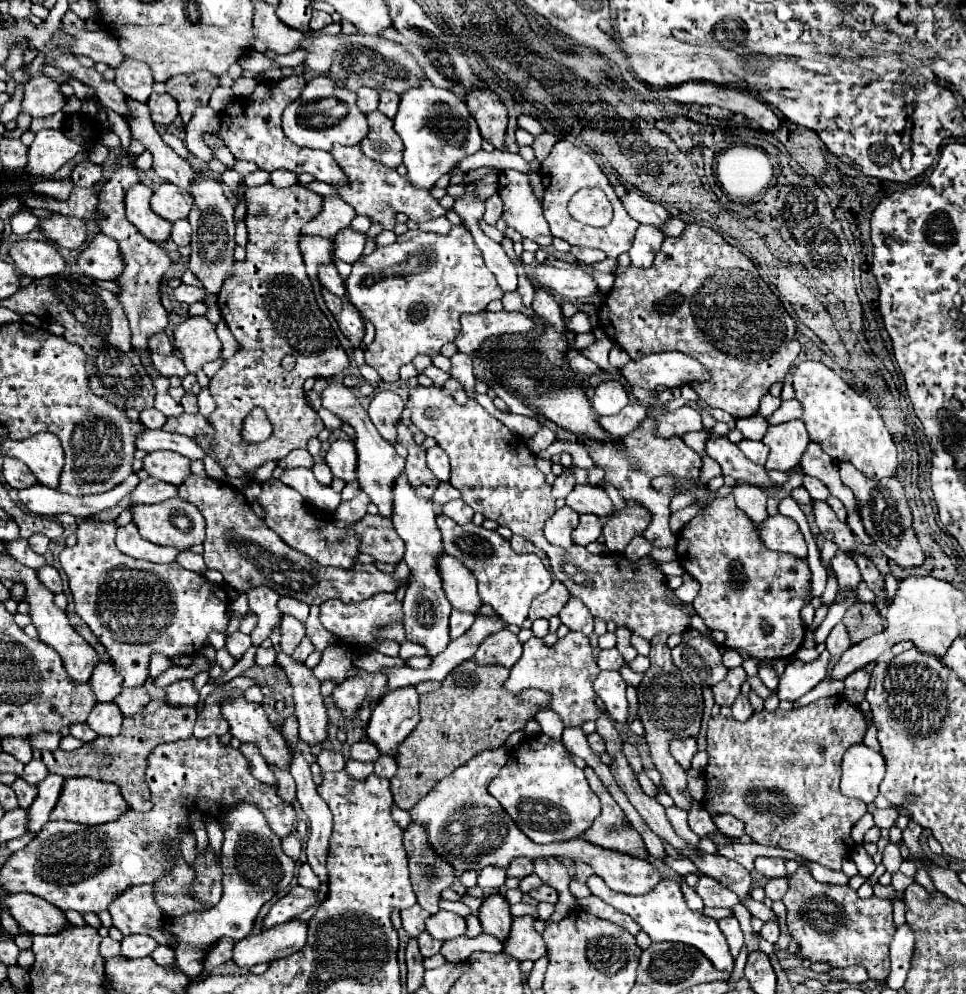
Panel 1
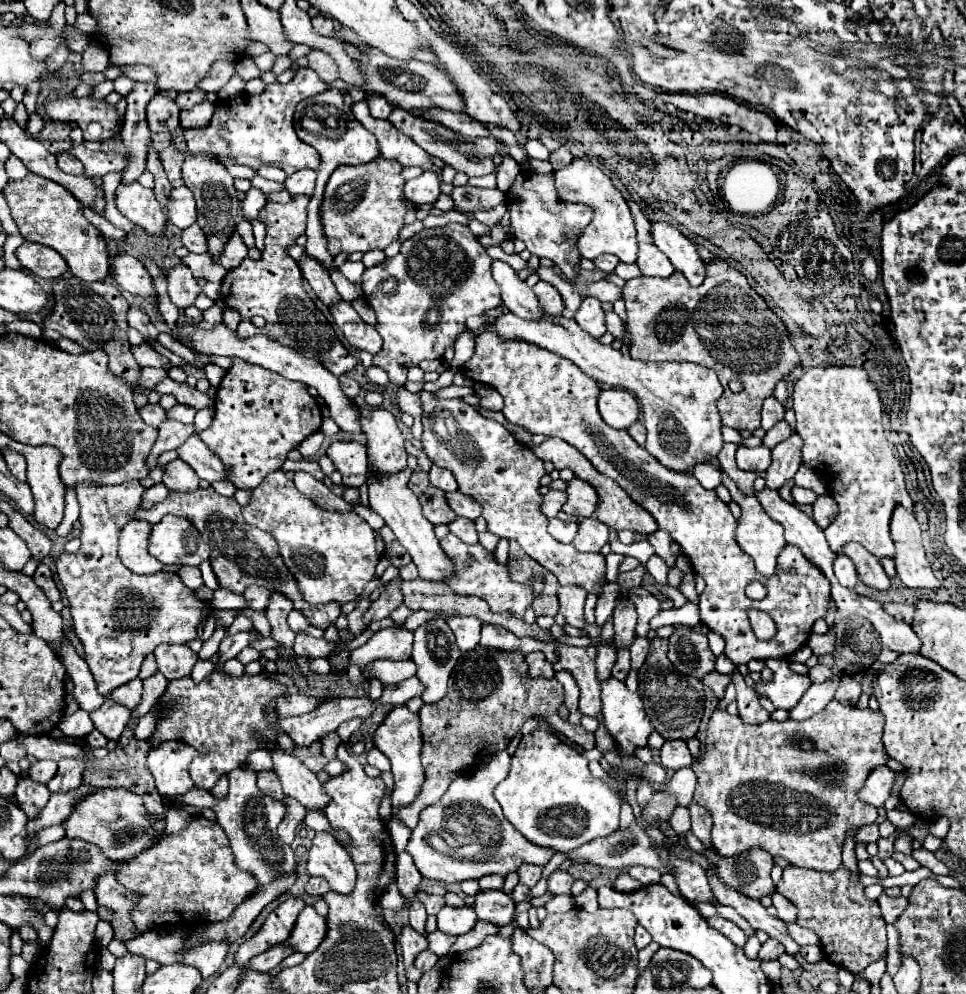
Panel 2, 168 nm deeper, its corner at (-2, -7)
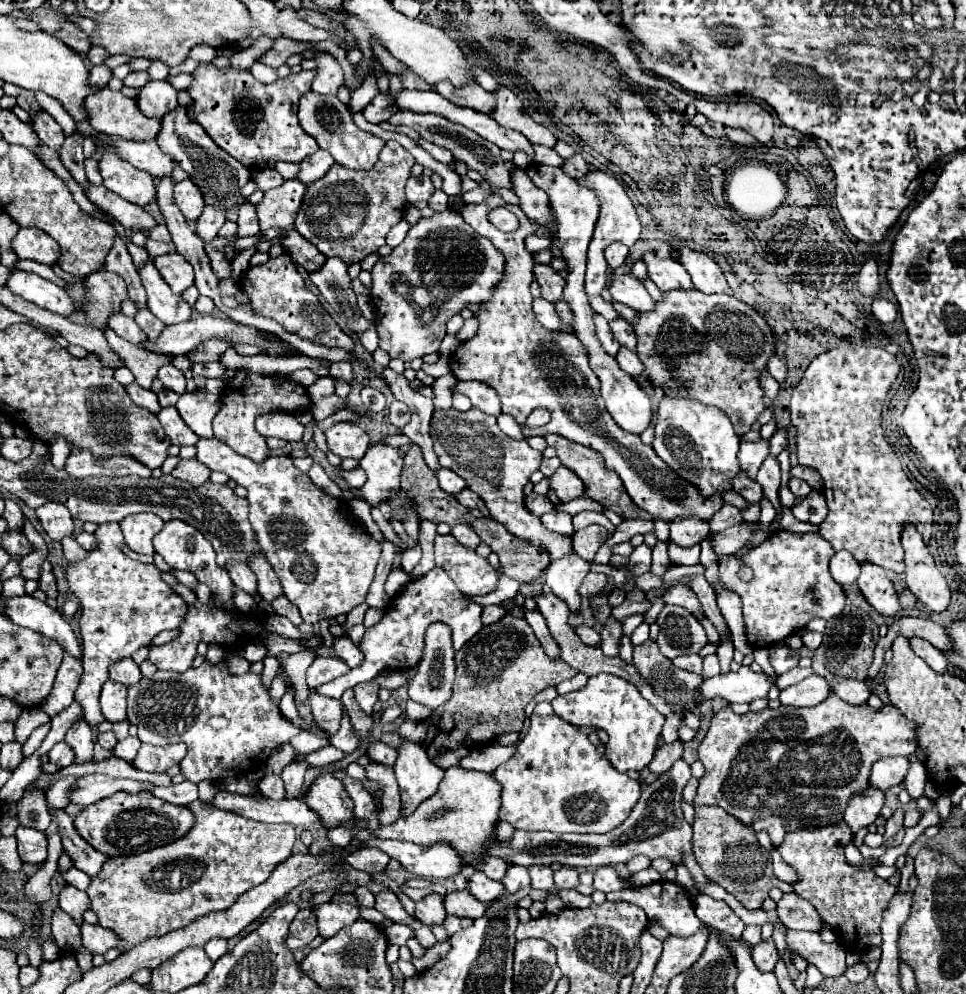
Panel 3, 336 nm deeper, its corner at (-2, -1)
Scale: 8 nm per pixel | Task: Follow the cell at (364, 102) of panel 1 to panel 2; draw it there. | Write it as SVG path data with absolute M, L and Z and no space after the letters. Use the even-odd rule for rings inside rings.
M379 96L367 98L367 104L369 104L371 116L375 116L375 118L387 118L389 112L393 110L393 106L385 98L379 98Z

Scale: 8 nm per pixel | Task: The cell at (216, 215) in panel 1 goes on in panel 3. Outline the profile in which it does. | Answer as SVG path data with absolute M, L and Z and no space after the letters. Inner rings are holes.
M177 106L171 110L171 114L163 116L163 126L157 136L157 144L163 152L171 154L175 162L189 174L191 182L203 190L205 204L209 206L223 206L223 208L233 208L239 198L239 188L245 186L251 178L249 168L245 168L241 162L237 162L233 156L229 156L223 148L219 148L211 136L187 116L185 106Z

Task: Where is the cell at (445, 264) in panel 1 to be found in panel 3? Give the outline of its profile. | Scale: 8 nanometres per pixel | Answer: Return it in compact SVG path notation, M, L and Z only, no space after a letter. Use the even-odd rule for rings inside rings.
M443 210L435 212L431 218L421 218L411 226L407 238L393 248L393 252L373 266L373 288L371 304L375 308L375 326L379 332L379 346L391 356L411 362L423 358L425 354L439 352L439 344L445 336L445 324L451 316L459 314L467 304L485 302L491 298L495 284L503 278L505 258L503 254L481 234L477 234L459 212Z

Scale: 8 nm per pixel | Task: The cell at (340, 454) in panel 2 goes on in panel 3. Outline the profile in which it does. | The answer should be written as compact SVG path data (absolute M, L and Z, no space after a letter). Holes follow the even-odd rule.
M337 422L329 430L325 430L327 446L339 458L355 458L361 460L369 448L369 436L355 424Z

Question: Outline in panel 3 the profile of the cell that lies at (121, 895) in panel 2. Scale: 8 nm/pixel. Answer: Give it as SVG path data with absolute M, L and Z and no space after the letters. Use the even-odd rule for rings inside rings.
M63 810L53 812L51 818L53 818L53 824L59 822L59 834L61 834L61 840L63 840L63 848L71 856L73 866L83 870L89 876L99 874L99 870L101 870L103 862L107 860L107 856L101 854L99 850L95 850L89 842L85 842L79 836L79 832L73 826L73 818L69 818Z

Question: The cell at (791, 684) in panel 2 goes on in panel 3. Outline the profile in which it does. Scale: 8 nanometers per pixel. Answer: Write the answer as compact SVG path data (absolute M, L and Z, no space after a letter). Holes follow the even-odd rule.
M741 666L739 672L727 672L717 674L713 678L705 678L693 700L697 704L703 704L705 700L713 700L719 696L727 702L753 702L757 698L767 698L771 686L773 684L763 672L755 674L751 668Z

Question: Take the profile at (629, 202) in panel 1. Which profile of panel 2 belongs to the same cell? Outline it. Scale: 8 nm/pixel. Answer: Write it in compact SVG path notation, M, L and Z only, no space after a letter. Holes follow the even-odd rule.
M651 222L653 244L659 246L671 260L671 264L683 272L691 286L699 286L705 278L705 266L699 258L693 242L681 234L669 222Z

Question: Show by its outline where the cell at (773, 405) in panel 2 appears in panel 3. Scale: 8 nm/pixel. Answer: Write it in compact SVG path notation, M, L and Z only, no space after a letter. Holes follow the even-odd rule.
M763 372L763 374L759 374L759 382L761 382L761 386L763 386L763 392L765 392L765 396L767 398L771 398L771 400L775 400L777 398L777 394L779 394L779 382L769 374L769 372Z

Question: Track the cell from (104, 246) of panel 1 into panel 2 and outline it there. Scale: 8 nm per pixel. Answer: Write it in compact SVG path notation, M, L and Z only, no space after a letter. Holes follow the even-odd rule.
M121 252L109 260L109 276L121 290L139 294L157 304L157 294L145 266L127 252Z

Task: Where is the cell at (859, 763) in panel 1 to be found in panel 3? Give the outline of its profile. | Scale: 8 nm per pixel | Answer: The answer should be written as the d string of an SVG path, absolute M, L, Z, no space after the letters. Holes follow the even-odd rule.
M905 756L881 758L871 768L871 784L875 788L887 792L889 788L893 788L893 786L903 782L907 770L909 770L909 758L905 758Z

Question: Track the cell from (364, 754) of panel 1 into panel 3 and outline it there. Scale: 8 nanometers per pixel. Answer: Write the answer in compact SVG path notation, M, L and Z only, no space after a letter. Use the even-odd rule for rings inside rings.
M383 742L371 744L371 746L369 746L369 754L371 754L371 758L375 758L375 762L387 764L387 766L393 766L395 760L397 760L397 750L389 748L389 746L383 744Z

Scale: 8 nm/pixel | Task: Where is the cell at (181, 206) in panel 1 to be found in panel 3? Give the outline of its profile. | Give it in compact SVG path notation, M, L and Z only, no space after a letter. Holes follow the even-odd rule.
M183 180L183 182L175 184L173 200L175 200L175 206L181 210L181 214L191 222L197 220L205 208L203 194L191 180Z

